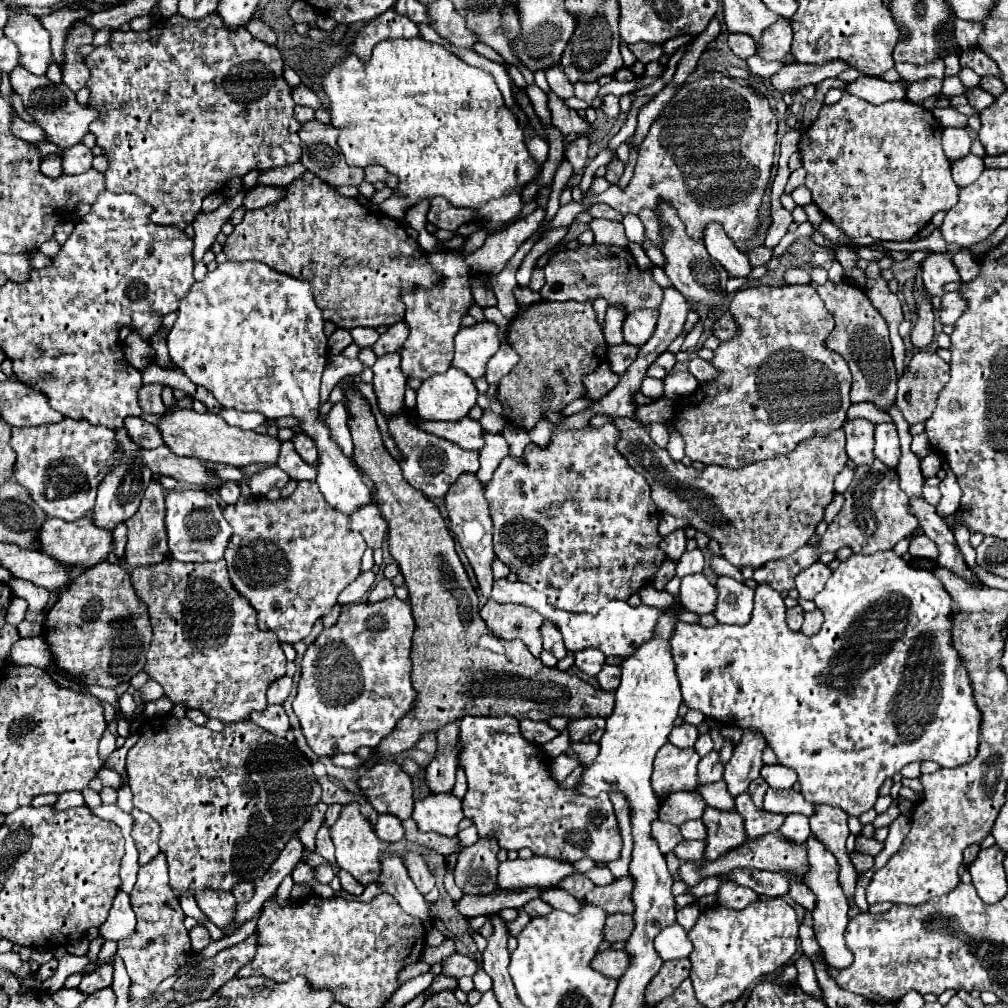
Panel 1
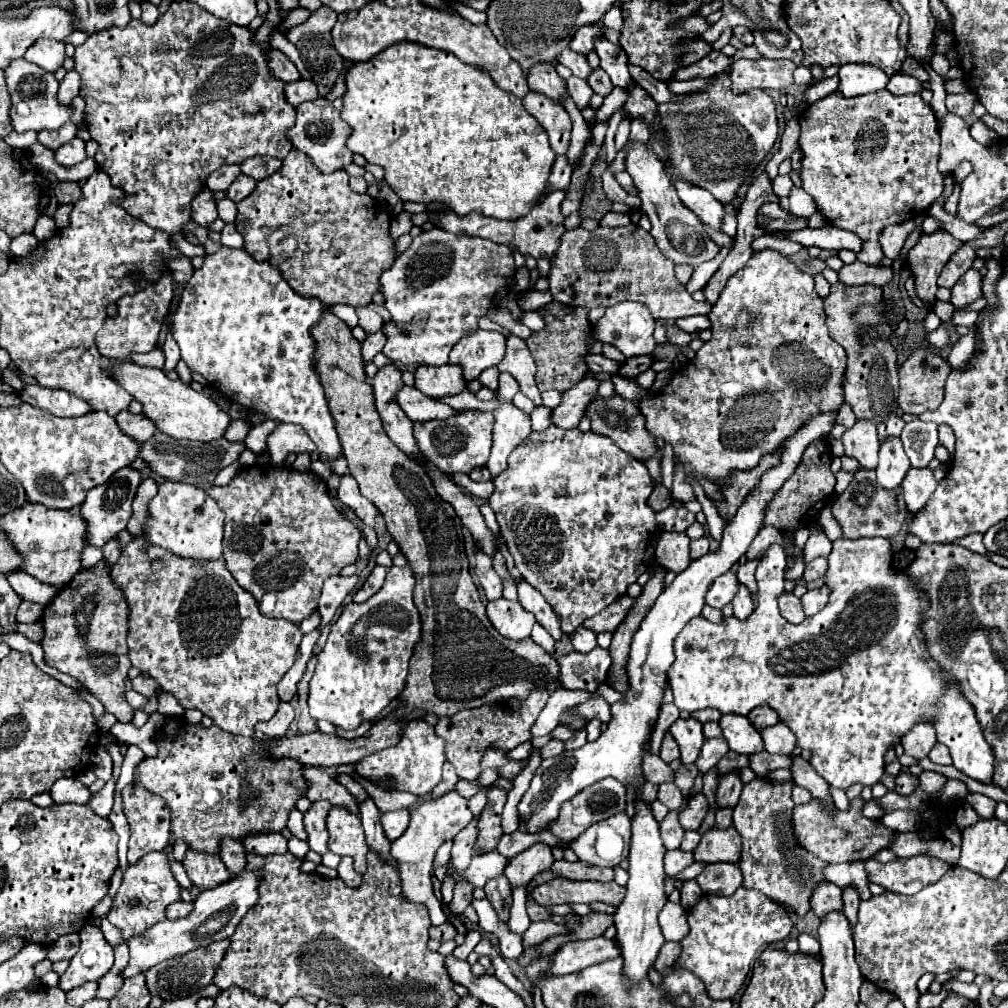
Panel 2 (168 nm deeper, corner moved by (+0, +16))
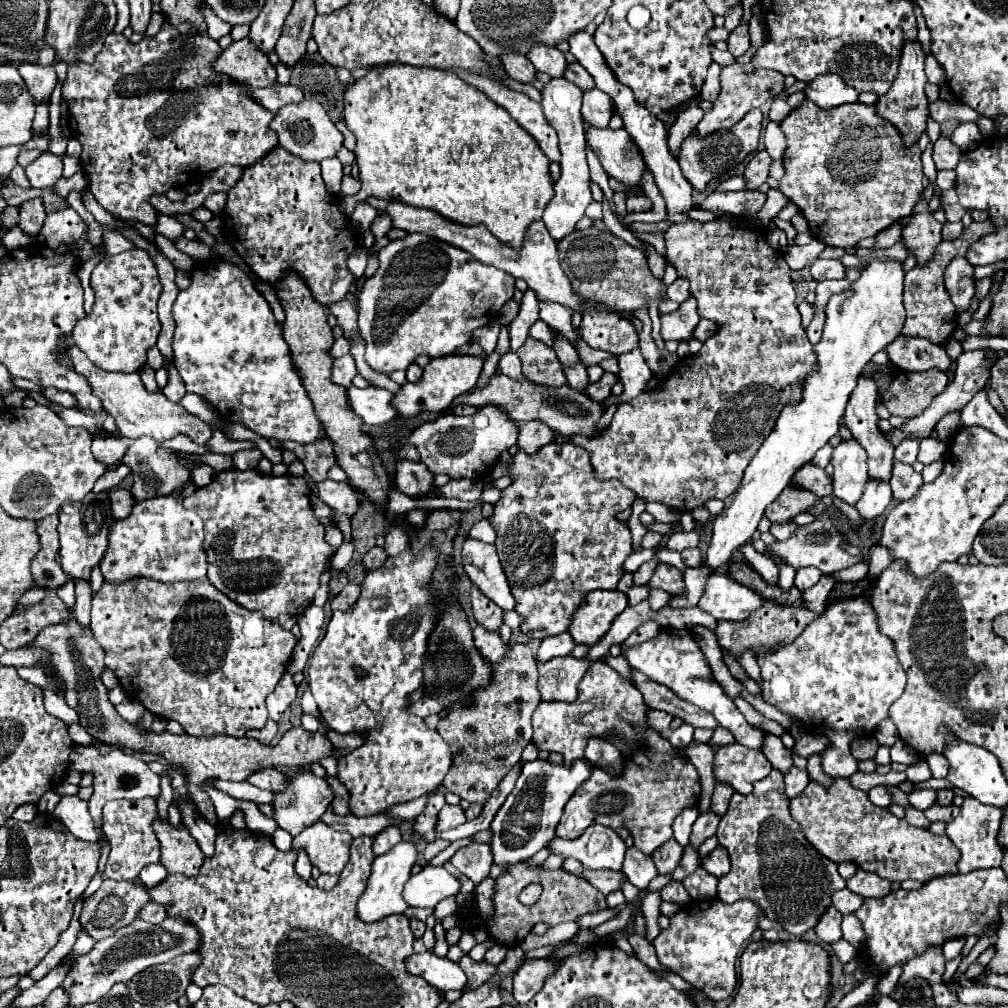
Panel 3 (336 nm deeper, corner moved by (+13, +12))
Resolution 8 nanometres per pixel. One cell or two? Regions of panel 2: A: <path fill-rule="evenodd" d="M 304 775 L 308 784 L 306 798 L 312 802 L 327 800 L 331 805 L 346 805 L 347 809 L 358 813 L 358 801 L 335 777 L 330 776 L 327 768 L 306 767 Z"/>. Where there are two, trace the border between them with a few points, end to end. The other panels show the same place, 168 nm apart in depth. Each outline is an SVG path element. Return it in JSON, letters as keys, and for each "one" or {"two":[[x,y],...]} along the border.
{"A":"one"}

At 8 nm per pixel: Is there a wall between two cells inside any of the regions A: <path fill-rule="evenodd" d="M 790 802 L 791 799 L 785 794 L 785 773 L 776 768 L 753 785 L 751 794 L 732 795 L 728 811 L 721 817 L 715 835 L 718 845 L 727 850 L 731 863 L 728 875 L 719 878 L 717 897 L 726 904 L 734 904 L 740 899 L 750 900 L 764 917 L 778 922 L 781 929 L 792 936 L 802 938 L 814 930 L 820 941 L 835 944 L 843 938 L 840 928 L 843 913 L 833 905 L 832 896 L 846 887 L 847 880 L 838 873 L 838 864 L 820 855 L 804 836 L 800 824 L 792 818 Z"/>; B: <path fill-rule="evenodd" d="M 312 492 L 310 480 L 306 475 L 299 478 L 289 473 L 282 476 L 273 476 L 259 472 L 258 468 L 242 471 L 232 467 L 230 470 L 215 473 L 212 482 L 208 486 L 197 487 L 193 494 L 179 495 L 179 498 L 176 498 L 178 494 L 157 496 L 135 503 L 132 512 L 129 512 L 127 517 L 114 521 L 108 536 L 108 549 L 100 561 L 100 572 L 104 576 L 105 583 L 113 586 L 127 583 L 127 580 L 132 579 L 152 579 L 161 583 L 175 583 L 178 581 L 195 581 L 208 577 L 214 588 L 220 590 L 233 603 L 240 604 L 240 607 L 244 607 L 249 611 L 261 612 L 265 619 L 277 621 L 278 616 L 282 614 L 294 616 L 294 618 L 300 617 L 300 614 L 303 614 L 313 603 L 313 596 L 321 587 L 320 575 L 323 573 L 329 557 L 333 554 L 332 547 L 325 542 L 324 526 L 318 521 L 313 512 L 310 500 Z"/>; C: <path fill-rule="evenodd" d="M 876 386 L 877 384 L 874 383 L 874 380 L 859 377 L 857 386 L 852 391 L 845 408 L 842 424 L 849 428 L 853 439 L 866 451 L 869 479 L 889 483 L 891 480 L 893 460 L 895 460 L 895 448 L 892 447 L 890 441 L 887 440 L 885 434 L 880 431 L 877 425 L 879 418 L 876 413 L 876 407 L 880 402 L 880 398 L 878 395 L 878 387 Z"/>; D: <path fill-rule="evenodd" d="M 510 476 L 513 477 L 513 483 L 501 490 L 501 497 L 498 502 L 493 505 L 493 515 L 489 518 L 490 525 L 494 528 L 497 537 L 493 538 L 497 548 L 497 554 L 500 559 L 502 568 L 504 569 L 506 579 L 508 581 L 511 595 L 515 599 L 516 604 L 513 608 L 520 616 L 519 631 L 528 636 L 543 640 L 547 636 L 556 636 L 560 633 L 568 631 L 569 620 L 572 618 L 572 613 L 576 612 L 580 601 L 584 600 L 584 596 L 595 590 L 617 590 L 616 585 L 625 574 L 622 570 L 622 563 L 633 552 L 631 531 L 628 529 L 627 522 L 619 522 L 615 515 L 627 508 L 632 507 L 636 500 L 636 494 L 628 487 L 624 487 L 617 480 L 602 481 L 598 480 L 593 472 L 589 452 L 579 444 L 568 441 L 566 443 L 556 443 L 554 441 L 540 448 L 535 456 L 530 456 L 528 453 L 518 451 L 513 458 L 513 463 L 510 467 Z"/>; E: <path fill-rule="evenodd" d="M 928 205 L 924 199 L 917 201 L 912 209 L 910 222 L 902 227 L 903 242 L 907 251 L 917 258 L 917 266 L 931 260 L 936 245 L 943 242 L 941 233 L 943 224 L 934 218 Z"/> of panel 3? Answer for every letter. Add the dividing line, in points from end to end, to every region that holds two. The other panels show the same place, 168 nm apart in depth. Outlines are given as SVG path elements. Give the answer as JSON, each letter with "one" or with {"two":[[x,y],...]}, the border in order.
{"A":{"two":[[832,904],[819,918],[813,929]]},"B":{"two":[[182,496],[182,503],[202,520],[204,532],[203,549],[206,556],[207,576]]},"C":"one","D":"one","E":"one"}

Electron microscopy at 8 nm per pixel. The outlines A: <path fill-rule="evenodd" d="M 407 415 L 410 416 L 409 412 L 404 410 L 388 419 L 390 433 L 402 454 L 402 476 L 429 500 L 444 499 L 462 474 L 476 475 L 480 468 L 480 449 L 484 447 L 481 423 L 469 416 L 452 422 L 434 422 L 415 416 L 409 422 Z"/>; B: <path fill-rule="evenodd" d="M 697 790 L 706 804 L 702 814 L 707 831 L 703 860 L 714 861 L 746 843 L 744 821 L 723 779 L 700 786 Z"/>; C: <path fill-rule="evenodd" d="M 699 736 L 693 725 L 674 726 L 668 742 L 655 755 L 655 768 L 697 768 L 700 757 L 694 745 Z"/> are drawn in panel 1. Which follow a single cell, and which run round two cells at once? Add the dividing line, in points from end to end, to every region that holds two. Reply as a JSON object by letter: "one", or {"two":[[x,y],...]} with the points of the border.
{"A":{"two":[[413,420],[418,427],[429,434],[449,439],[465,450],[479,451]]},"B":{"two":[[706,806],[709,805],[721,810],[736,809]]},"C":{"two":[[668,742],[679,748],[693,748]]}}

